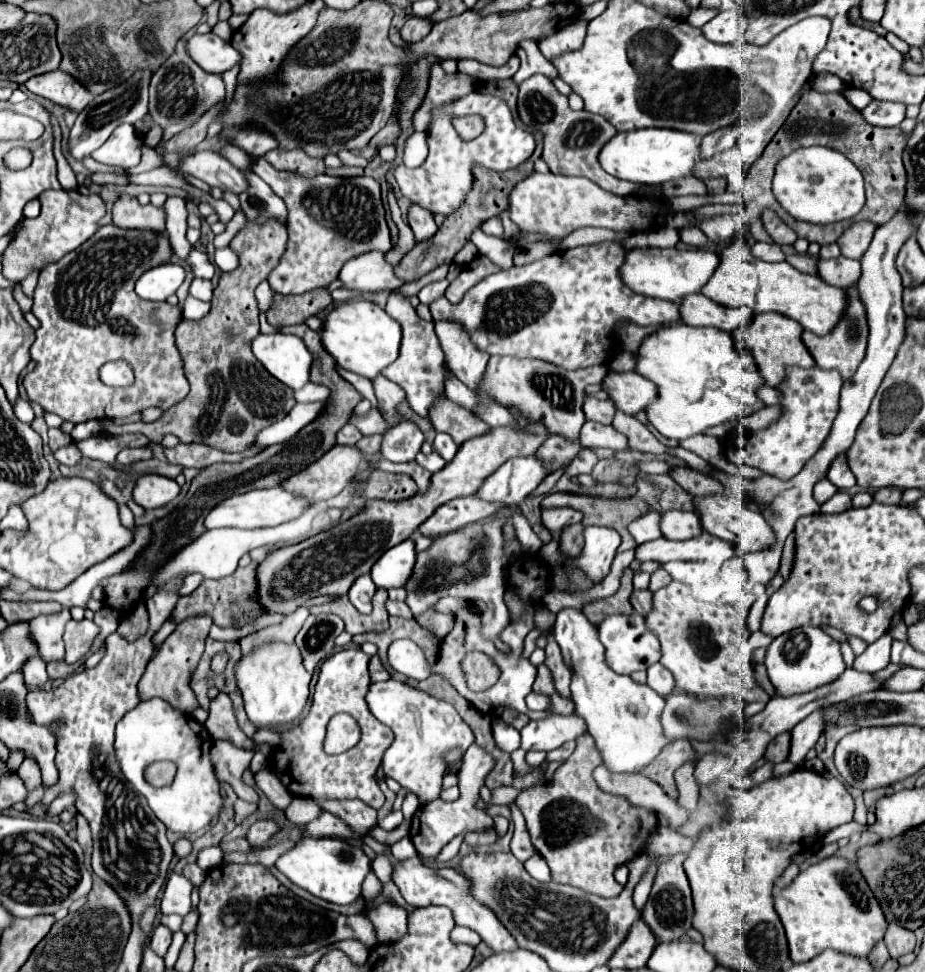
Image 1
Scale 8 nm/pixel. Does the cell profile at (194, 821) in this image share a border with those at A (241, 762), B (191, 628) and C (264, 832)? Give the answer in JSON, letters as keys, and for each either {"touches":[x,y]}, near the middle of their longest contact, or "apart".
{"A":{"touches":[212,762]},"B":{"touches":[168,703]},"C":"apart"}

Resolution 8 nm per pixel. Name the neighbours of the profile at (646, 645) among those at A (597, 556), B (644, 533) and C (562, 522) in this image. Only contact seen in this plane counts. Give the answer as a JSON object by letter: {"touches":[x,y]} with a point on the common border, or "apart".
{"A":"apart","B":"apart","C":"apart"}

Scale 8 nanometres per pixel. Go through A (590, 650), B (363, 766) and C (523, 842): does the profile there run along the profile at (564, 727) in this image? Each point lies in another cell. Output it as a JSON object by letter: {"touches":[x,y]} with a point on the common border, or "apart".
{"A":{"touches":[583,721]},"B":"apart","C":"apart"}

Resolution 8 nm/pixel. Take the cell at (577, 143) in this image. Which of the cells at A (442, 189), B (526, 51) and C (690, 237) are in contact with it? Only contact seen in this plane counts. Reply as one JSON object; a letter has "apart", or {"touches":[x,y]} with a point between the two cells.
{"A":{"touches":[526,128]},"B":{"touches":[533,75]},"C":"apart"}

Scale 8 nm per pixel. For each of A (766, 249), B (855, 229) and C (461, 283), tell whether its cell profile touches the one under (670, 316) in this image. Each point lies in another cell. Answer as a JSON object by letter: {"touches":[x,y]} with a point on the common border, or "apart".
{"A":"apart","B":"apart","C":{"touches":[469,289]}}

